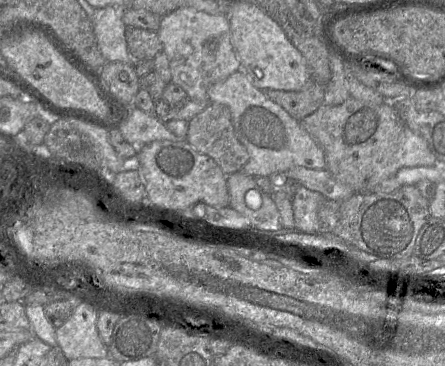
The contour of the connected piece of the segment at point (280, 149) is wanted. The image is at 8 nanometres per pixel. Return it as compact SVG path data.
M241 69L234 72L223 81L212 84L208 88L209 102L220 103L227 106L235 133L249 153L249 160L240 170L242 173L253 177L281 178L294 167L309 169L326 169L324 153L318 142L280 105L270 100L264 91L256 88L246 73Z

